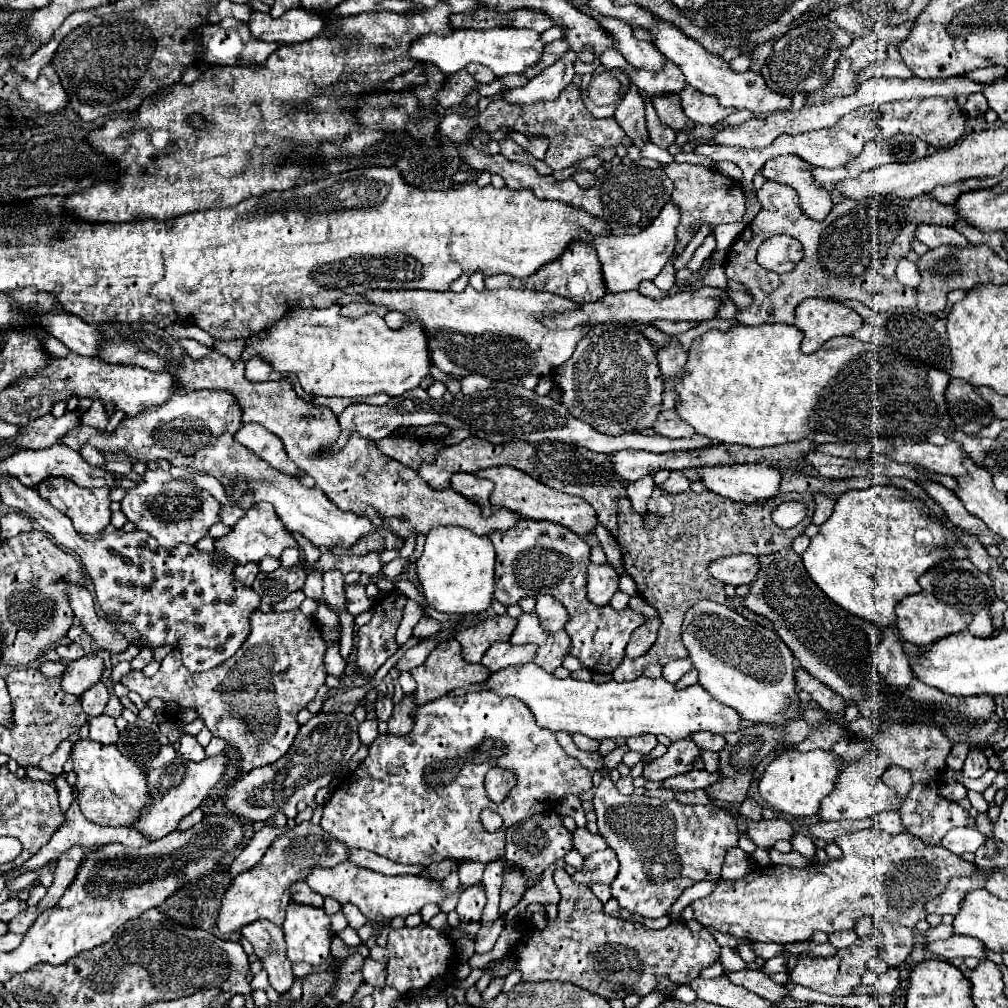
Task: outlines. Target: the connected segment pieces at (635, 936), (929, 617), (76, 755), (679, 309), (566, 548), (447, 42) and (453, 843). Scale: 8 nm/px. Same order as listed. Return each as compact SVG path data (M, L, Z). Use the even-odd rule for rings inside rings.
M564 868L554 870L554 884L560 890L558 918L556 920L548 918L544 930L536 930L530 926L530 940L518 944L508 956L508 960L490 962L484 968L484 972L492 970L492 978L506 978L512 970L518 970L522 974L522 982L558 980L594 992L604 1000L612 1000L612 998L624 1000L628 994L646 996L654 992L660 984L660 978L668 978L670 982L680 986L690 984L700 974L702 968L708 968L716 960L720 960L720 946L716 944L714 936L706 930L692 932L688 926L682 926L680 922L668 924L664 930L648 930L642 924L632 924L628 920L608 916L604 912L604 904L590 892L590 888L574 882Z
M960 558L934 564L934 568L926 570L918 578L918 584L922 586L922 592L906 596L896 606L898 616L896 626L906 642L918 648L928 648L934 640L964 630L980 638L988 638L994 632L990 618L990 602L994 596L994 586L992 580L984 572L980 572L970 560Z
M90 738L76 740L72 746L72 762L76 788L80 790L78 804L88 820L102 826L132 826L138 820L140 808L150 802L146 774L132 760L122 756L114 744L104 746Z
M704 286L700 290L684 290L680 294L668 294L662 300L654 300L648 296L642 296L640 292L622 292L622 294L606 294L602 300L596 302L584 302L578 308L564 312L564 314L554 314L544 318L544 324L548 328L576 328L578 324L596 324L596 322L622 322L622 324L652 324L656 320L672 320L672 322L680 322L680 320L712 320L718 312L718 304L722 298L728 298L724 290L720 288L710 288Z
M520 520L514 528L506 532L494 532L490 534L490 540L496 548L496 566L494 566L494 598L502 602L504 606L518 604L524 596L538 596L538 594L550 594L556 600L564 604L568 610L568 624L564 626L568 630L568 636L572 640L570 654L576 656L586 668L592 672L610 674L624 658L624 648L630 640L630 634L644 624L644 616L640 612L634 612L632 608L614 610L610 604L596 606L586 598L586 568L590 564L590 544L582 540L578 534L570 532L568 528L562 528L560 524L552 522L540 522L540 520Z
M458 28L454 32L448 32L446 36L442 34L426 34L418 36L414 44L410 44L410 54L418 62L428 62L438 66L444 74L458 72L466 68L466 64L476 62L488 66L498 78L506 74L520 74L526 68L532 68L538 64L542 56L544 44L540 42L540 34L528 28L488 28L488 30L474 30L474 28Z
M474 692L474 694L466 694L462 698L450 698L450 696L442 696L434 702L428 702L424 706L420 706L418 710L418 718L414 720L414 728L408 736L388 736L388 734L382 734L378 736L372 744L370 744L370 752L366 756L366 760L350 774L348 780L344 780L330 796L330 800L324 804L324 814L322 814L322 820L320 820L320 826L332 834L334 838L338 838L338 842L346 844L348 848L362 848L362 850L370 850L370 852L376 852L380 856L386 856L390 858L392 862L398 862L398 864L420 864L420 866L428 866L432 862L440 862L440 860L466 860L466 862L494 862L498 858L504 856L504 832L508 826L520 822L520 820L526 820L534 814L540 814L540 812L550 812L554 808L554 804L548 804L548 802L558 802L564 794L578 794L582 790L588 790L592 786L592 772L582 768L580 762L576 758L570 758L566 756L566 752L562 750L562 746L556 742L556 734L550 732L550 730L544 730L544 728L538 728L536 726L536 720L532 716L532 712L526 708L526 704L522 704L520 700L514 700L514 698L500 698L496 696L494 692ZM494 766L500 766L500 768L508 768L512 770L516 776L518 776L518 784L512 788L512 792L508 794L508 798L502 802L502 804L494 804L492 800L488 800L486 796L486 790L484 790L484 776L490 768ZM482 810L492 810L492 812L498 812L504 820L504 828L500 828L498 832L488 832L482 822L480 822L480 812Z

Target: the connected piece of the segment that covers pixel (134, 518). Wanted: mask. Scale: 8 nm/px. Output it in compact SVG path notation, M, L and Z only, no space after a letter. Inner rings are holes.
M148 470L144 474L144 482L134 490L128 490L122 500L122 512L138 530L144 530L156 538L160 546L174 548L178 544L196 544L202 540L208 534L208 528L218 522L220 504L208 492L198 492L192 482L164 482L162 470Z

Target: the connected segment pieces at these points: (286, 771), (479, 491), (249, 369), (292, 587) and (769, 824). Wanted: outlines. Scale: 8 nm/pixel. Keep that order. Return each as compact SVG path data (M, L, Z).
M320 712L300 726L290 750L280 760L238 778L220 796L222 806L244 820L266 820L276 812L296 818L298 802L312 802L316 792L340 776L350 756L360 748L358 722L352 714Z
M454 474L452 480L450 480L450 488L454 492L466 496L474 504L478 504L482 508L482 514L484 516L490 516L488 496L490 496L490 492L494 488L494 484L490 484L490 480L476 478L474 474Z
M252 358L248 364L246 364L246 378L250 382L268 382L272 374L272 368L270 364L266 364L264 360L258 360L258 358Z
M300 566L294 568L278 568L270 574L258 574L252 590L260 596L260 602L274 604L284 600L290 592L296 592L302 588L306 580L306 572Z
M738 814L738 820L746 824L746 836L758 846L758 848L772 848L776 840L790 840L794 836L794 830L790 824L782 818L776 820L746 820L744 816Z

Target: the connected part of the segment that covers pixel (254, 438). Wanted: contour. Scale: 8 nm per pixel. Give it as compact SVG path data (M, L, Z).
M244 424L234 438L242 446L252 450L256 456L266 460L270 466L274 466L276 470L290 476L304 476L304 472L288 460L286 450L282 448L282 442L278 440L278 436L266 432L266 428L262 428L260 424Z

